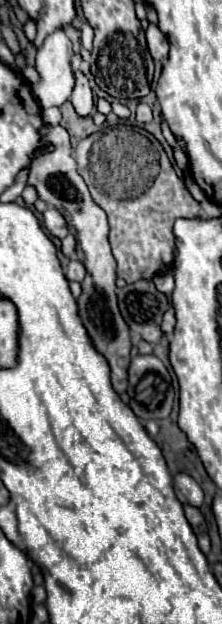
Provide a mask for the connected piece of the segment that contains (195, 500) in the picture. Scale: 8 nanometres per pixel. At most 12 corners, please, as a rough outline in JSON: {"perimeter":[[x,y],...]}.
{"perimeter":[[188,473],[174,475],[174,491],[182,503],[200,507],[200,485]]}

